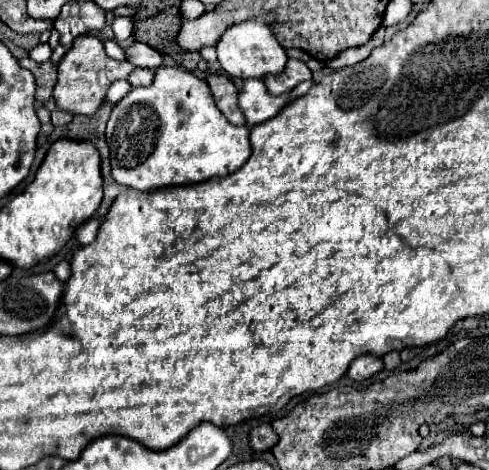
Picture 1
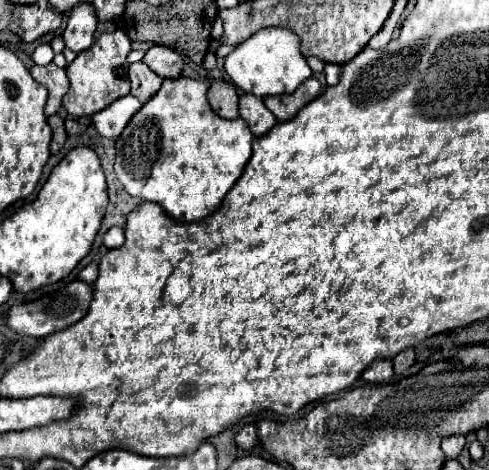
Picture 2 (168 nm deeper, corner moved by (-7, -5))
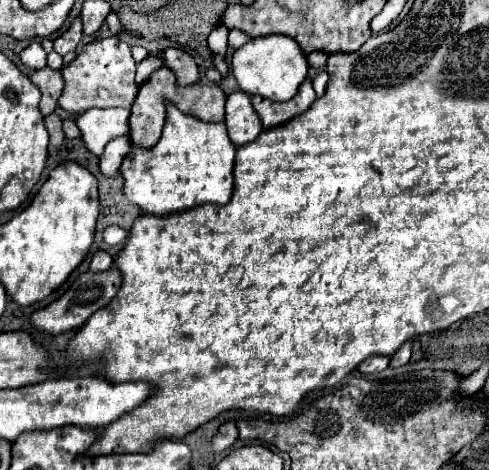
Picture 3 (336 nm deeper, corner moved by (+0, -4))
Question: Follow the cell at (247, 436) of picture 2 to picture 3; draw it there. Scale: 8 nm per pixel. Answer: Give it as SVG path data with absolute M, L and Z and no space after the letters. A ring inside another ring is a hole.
M234 421L224 423L224 425L218 429L216 437L212 439L214 453L222 453L224 449L232 447L232 445L236 443L236 439L238 439L238 427L236 427L236 423L234 423Z

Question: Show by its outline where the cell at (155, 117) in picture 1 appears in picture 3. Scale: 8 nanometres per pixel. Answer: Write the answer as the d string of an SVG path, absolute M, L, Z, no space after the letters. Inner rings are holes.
M164 101L164 105L166 105L166 123L164 123L158 143L154 147L132 145L128 157L124 157L120 165L120 175L124 181L122 193L126 195L130 203L138 205L144 213L150 213L150 215L180 213L204 203L226 205L232 197L232 187L234 187L232 169L234 169L234 155L236 155L236 145L228 137L226 123L224 121L204 123L202 119L182 113L170 101Z

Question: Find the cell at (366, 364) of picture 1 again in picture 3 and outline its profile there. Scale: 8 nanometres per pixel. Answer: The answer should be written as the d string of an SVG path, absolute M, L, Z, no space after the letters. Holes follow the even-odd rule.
M372 355L368 359L364 359L360 365L358 365L358 371L362 375L372 375L372 373L378 373L378 371L384 371L388 367L388 357L384 355Z

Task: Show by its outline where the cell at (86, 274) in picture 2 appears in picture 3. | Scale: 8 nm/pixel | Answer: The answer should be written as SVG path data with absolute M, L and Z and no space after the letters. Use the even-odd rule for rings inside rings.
M96 251L94 257L92 257L92 261L90 261L90 269L94 273L96 271L106 271L106 269L110 269L110 265L112 265L112 255L108 255L104 251Z

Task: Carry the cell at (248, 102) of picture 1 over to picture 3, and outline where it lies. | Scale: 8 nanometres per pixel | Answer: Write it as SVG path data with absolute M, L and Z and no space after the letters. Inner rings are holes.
M236 91L228 95L224 121L228 125L228 135L236 147L254 141L256 135L264 129L260 117L254 113L250 95L244 91Z

